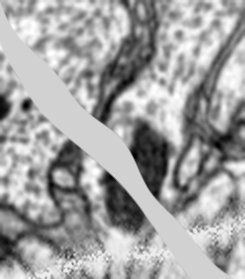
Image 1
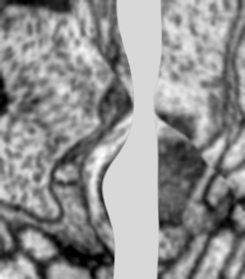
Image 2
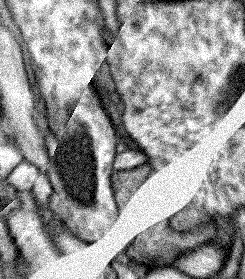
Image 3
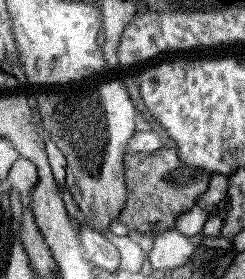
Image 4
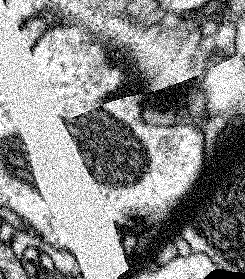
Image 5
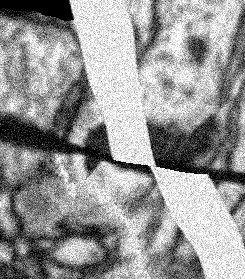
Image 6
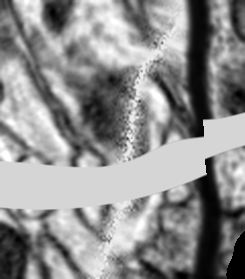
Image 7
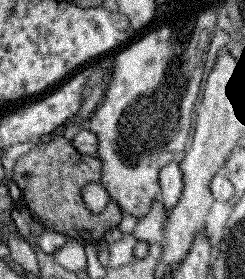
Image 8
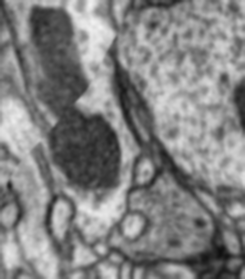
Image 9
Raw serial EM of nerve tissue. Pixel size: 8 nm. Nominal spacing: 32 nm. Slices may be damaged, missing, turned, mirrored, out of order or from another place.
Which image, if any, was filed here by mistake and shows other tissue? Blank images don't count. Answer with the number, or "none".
5

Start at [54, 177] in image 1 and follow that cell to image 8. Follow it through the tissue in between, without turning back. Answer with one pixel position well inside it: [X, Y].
[86, 142]

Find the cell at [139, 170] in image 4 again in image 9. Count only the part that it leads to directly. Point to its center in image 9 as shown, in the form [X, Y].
[178, 219]

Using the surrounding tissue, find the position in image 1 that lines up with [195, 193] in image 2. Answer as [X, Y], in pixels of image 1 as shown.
[166, 178]

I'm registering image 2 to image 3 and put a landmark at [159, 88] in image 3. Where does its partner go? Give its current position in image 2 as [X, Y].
[70, 87]

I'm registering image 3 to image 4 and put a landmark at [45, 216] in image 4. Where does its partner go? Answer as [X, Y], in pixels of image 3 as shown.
[18, 226]

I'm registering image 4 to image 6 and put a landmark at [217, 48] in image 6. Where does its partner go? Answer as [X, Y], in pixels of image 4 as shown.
[36, 61]

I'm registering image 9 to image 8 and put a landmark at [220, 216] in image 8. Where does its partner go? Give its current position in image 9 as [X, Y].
[5, 245]

